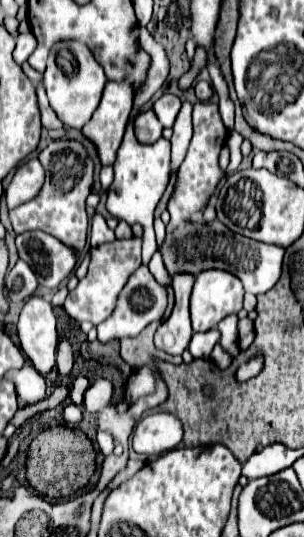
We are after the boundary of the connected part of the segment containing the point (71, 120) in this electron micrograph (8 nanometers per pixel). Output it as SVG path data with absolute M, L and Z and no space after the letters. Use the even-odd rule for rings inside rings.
M67 42L63 50L53 52L47 60L47 70L43 74L43 84L47 90L47 98L59 120L69 128L83 128L93 112L99 106L103 96L103 88L107 84L107 76L101 64L93 58L89 48L81 42Z

